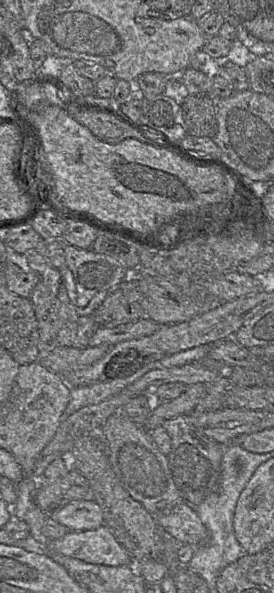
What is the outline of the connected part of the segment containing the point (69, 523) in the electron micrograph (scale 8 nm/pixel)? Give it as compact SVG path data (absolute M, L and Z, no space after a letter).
M94 500L70 502L50 516L70 531L95 530L104 525L102 510Z

